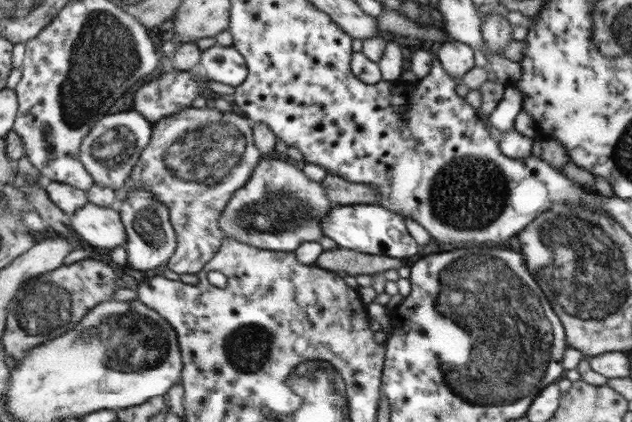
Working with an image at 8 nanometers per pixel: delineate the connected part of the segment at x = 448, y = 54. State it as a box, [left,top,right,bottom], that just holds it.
[437,40,475,78]

